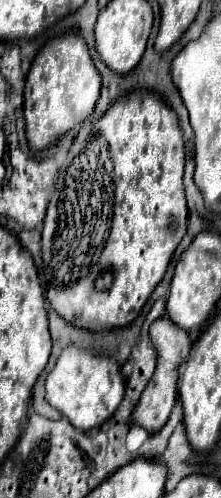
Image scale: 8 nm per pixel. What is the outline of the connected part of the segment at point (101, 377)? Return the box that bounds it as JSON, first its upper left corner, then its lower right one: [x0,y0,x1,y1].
[46,346,124,432]

